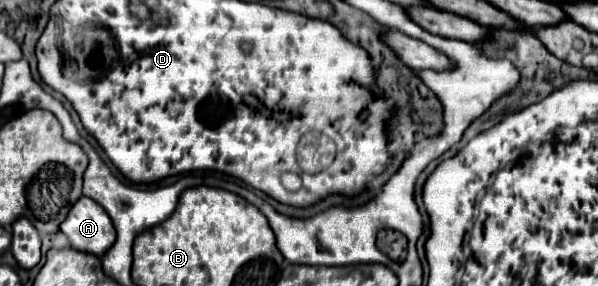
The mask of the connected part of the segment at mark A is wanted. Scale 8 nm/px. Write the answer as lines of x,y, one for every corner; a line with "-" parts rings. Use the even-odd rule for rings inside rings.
81,197
61,223
61,231
77,251
101,257
115,243
115,227
111,217
89,197

